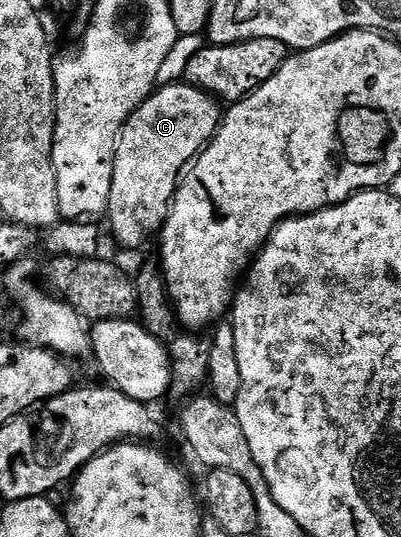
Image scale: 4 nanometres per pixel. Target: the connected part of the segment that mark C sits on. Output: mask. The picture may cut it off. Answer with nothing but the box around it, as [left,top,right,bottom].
[105,83,221,249]

